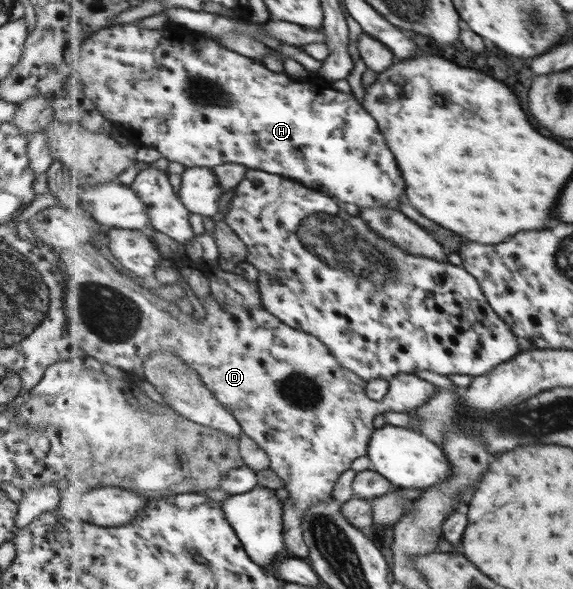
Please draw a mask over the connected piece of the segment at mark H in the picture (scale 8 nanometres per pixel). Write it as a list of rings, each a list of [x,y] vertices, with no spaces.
[[[136,22],[112,25],[93,33],[84,40],[80,55],[80,63],[78,63],[78,56],[72,56],[72,63],[68,63],[68,75],[65,77],[63,92],[85,106],[89,105],[98,109],[106,119],[121,127],[129,141],[133,142],[138,149],[155,148],[166,161],[177,161],[185,168],[212,169],[227,163],[240,163],[254,170],[272,172],[273,175],[295,180],[305,187],[325,192],[330,197],[345,203],[354,203],[359,209],[381,209],[382,207],[400,209],[401,207],[401,199],[406,194],[406,181],[402,177],[402,171],[376,119],[366,111],[362,104],[358,103],[352,92],[346,94],[330,88],[325,83],[320,84],[315,80],[298,81],[285,72],[270,71],[270,68],[260,61],[250,56],[244,57],[241,52],[232,51],[210,39],[178,41],[172,45],[172,35],[168,33],[168,29],[146,29],[140,27]]]

